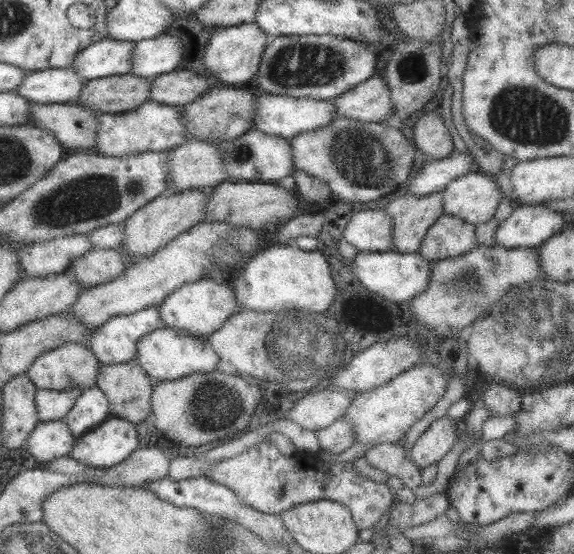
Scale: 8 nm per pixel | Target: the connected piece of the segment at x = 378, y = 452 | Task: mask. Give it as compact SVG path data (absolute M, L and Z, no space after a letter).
M400 442L375 445L365 452L364 459L368 465L384 470L390 476L399 477L410 490L418 483L416 467L412 467L412 463L408 463L408 471L406 471L408 455L404 454Z

